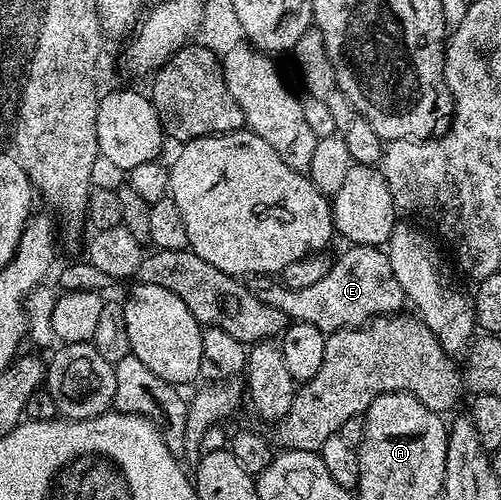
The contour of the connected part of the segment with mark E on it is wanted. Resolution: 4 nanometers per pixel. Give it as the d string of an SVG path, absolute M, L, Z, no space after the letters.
M350 245L345 249L347 251L339 259L331 262L324 278L313 285L304 289L288 289L281 278L255 275L248 283L250 292L264 305L270 305L286 315L287 320L316 325L316 329L327 333L345 327L360 327L380 315L399 312L406 298L392 271L389 254L378 247Z

